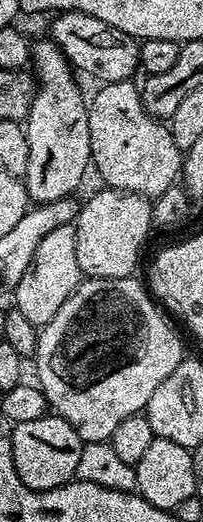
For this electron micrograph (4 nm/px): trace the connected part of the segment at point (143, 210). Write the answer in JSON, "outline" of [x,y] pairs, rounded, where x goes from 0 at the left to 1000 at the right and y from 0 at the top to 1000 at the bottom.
{"outline":[[[532,358],[502,364],[502,370],[463,374],[458,387],[424,400],[414,395],[369,418],[379,487],[424,533],[522,531],[522,540],[552,542],[680,521],[695,475],[734,454],[744,393],[719,379],[675,377],[655,370],[606,370]]]}

